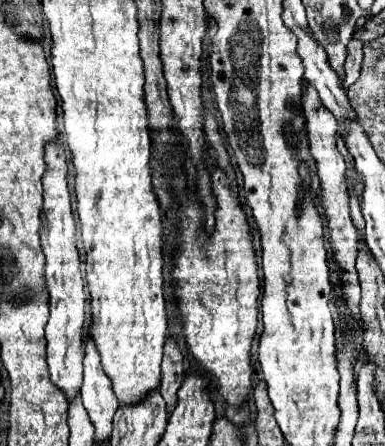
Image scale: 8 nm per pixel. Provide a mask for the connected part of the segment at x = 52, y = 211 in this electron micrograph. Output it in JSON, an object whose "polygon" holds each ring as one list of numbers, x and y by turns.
{"polygon":[[53,143,47,147,45,161,49,171,43,177,45,189,45,207,43,207,43,227,41,227,41,247,47,259,45,279,49,293,51,317,45,325,47,337,47,363,51,381,67,395,71,401,79,389,83,379,83,321,85,321,85,287,79,271,79,253,75,247,75,219,71,213,71,197,67,189,67,163,63,149]]}

